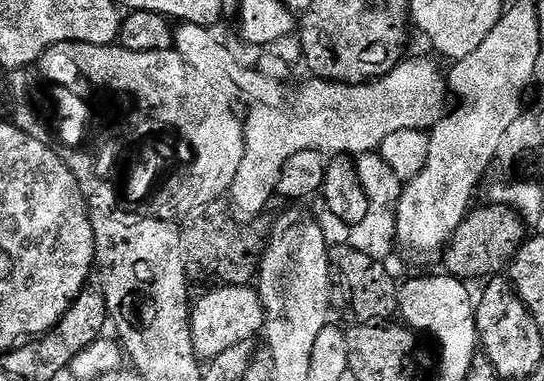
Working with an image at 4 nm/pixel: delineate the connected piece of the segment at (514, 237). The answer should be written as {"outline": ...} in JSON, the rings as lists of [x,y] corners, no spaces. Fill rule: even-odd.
{"outline":[[[487,203],[479,209],[473,208],[464,222],[454,231],[447,249],[442,254],[442,260],[449,274],[459,277],[465,283],[472,283],[475,277],[491,279],[503,274],[506,267],[511,266],[521,245],[526,240],[524,233],[525,218],[515,209],[499,203]]]}

